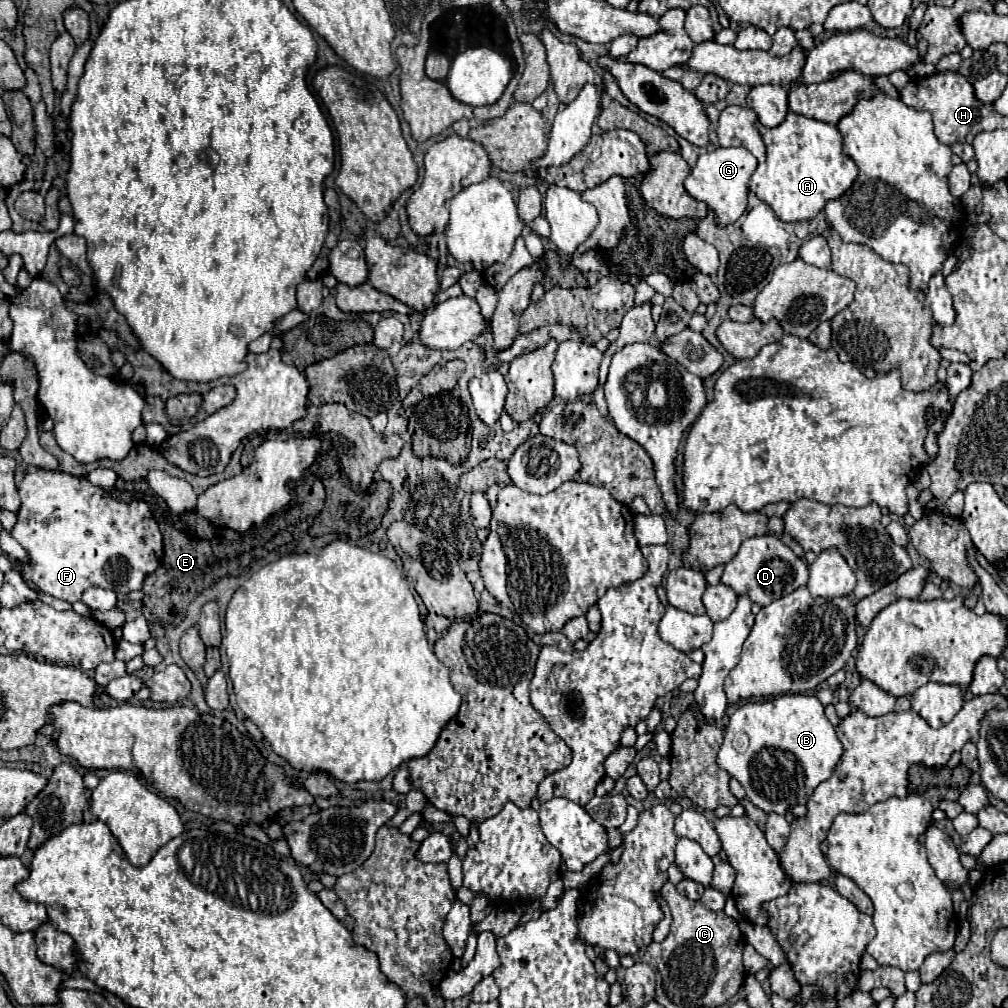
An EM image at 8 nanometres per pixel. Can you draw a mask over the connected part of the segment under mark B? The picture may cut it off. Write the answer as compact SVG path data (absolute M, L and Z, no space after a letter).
M779 695L767 701L749 701L731 715L725 727L725 739L719 749L717 763L743 785L753 805L765 813L785 815L793 805L807 803L817 785L833 775L841 755L843 745L839 743L835 729L825 717L823 705L815 695Z

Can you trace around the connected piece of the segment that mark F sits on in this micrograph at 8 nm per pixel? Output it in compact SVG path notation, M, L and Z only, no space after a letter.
M37 469L23 477L19 485L21 507L17 511L17 523L11 535L27 551L27 561L19 561L23 567L23 581L33 583L39 591L75 603L81 601L83 591L89 587L105 587L115 593L131 593L143 589L143 581L151 575L163 557L163 535L151 509L145 501L123 503L113 499L101 487L91 485L85 477L75 477L59 471Z

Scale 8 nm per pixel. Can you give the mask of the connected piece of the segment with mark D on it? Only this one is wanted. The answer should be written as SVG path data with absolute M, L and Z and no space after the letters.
M763 535L763 537L751 537L741 543L741 549L737 555L725 565L725 573L721 577L721 583L729 585L737 595L747 595L751 603L757 605L769 605L771 601L779 599L783 591L789 585L789 593L807 585L809 567L803 559L799 559L783 541L779 541L775 535Z

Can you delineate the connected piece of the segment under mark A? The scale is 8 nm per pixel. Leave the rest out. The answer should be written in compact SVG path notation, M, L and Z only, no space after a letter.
M787 113L785 121L773 129L755 123L761 133L767 159L749 179L749 191L765 201L781 221L803 221L817 217L825 203L839 199L857 179L857 165L843 155L843 139L835 125Z

